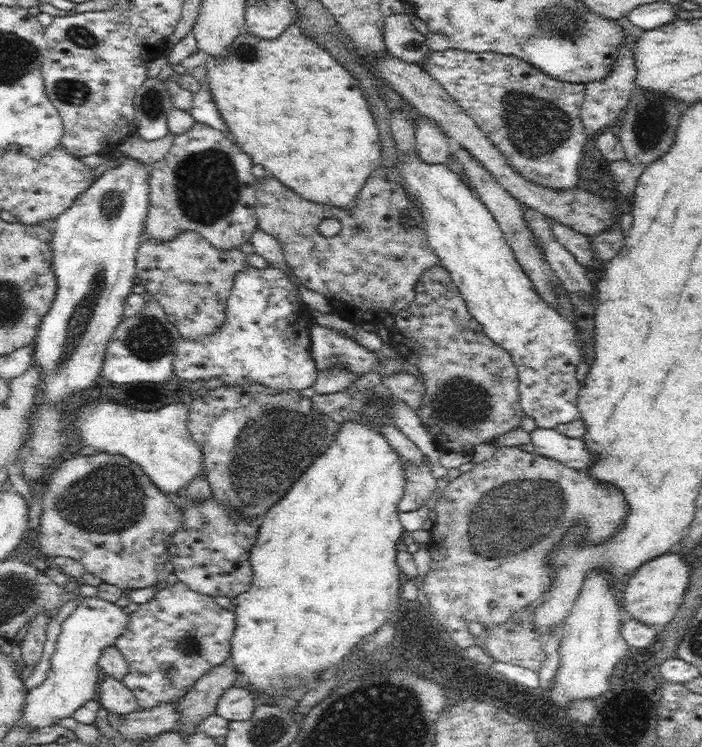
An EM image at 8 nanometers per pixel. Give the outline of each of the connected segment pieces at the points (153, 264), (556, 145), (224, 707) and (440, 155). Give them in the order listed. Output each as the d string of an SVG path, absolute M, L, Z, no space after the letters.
M184 232L168 241L143 239L136 253L138 282L160 303L160 307L182 338L196 340L217 331L226 320L226 303L235 276L248 266L240 248L214 248L200 233Z
M454 49L432 51L424 66L478 128L482 129L487 139L504 155L508 165L518 175L552 190L578 188L578 162L583 158L584 145L588 144L580 119L580 108L585 96L584 83L568 83L551 78L517 56L494 52L476 53Z
M230 687L220 696L216 714L228 721L248 720L256 707L259 692L244 687Z
M424 116L415 124L416 151L418 157L428 164L446 163L452 154L448 145L448 135L440 131L434 120Z

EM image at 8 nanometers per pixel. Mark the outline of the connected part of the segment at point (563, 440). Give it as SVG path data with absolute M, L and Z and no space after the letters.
M538 427L530 432L536 453L561 462L561 465L578 470L590 468L594 455L586 449L584 439L570 438L558 429L543 429Z

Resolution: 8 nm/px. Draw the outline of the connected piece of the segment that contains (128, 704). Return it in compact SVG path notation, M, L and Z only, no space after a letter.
M105 675L97 689L98 702L107 711L124 715L140 710L137 698L123 681Z

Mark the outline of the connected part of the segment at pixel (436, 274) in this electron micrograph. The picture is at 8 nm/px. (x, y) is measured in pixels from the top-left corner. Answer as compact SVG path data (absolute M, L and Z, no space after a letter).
M441 265L434 266L433 268L428 268L418 282L416 282L416 296L414 296L414 302L410 306L403 309L400 313L392 316L394 319L393 325L390 327L389 332L389 342L388 344L397 350L397 356L401 359L408 361L410 364L416 365L421 372L418 379L422 379L422 383L426 385L426 392L424 392L424 398L422 398L422 406L416 410L418 417L420 417L420 422L424 425L424 428L432 439L434 439L434 444L440 452L459 452L463 454L471 453L476 444L492 443L494 438L504 434L505 432L520 428L520 422L526 417L526 413L520 404L520 393L518 392L518 369L510 357L510 353L500 347L496 343L492 343L488 335L484 333L484 327L474 319L469 314L466 301L464 297L460 294L460 289L456 286L456 283L452 280L450 273Z

